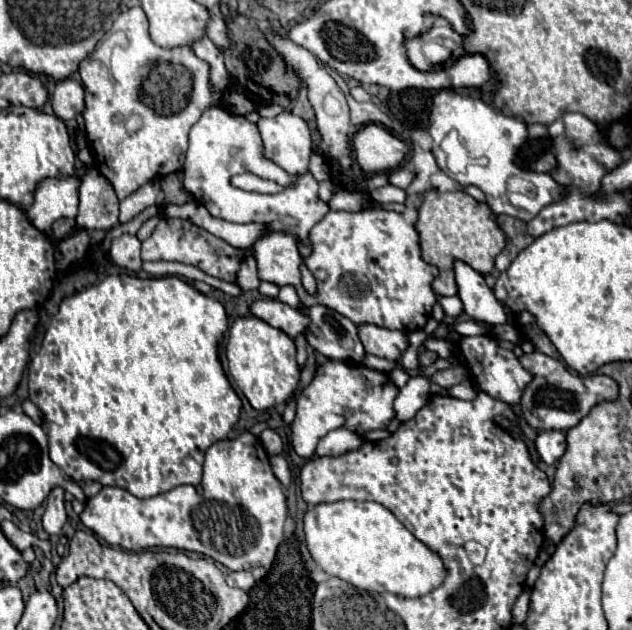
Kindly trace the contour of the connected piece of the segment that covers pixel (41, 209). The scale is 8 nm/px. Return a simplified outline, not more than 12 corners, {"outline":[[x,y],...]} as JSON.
{"outline":[[76,177],[42,181],[28,207],[48,235],[78,209]]}

